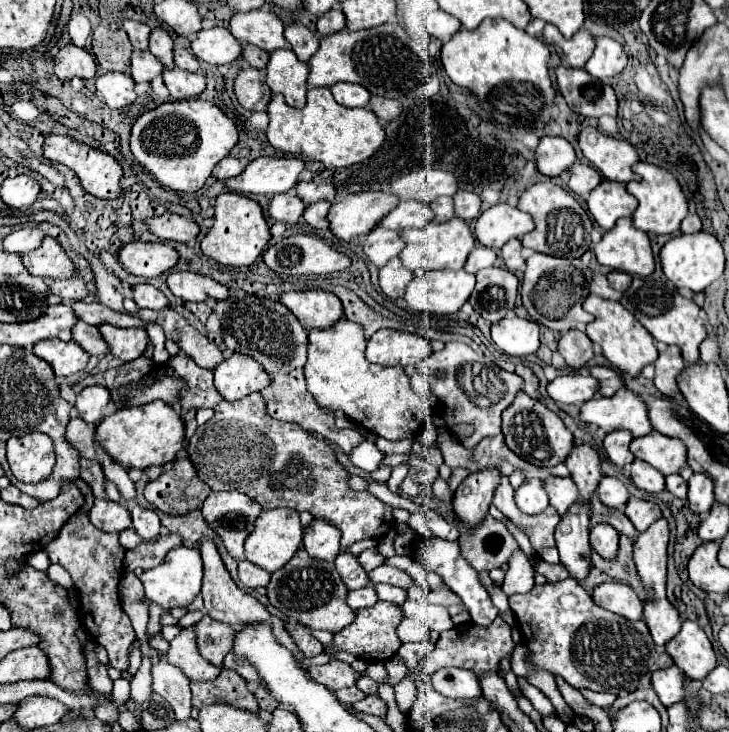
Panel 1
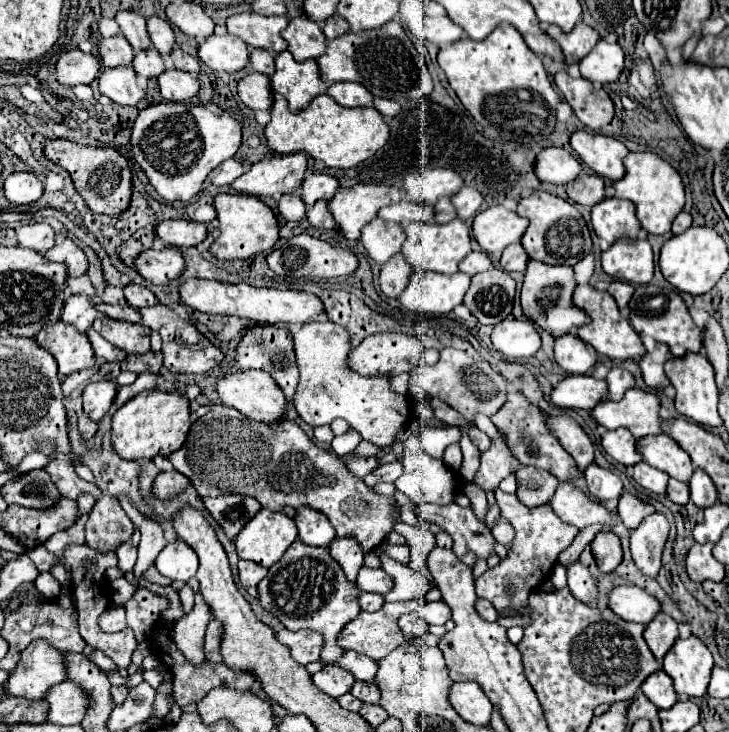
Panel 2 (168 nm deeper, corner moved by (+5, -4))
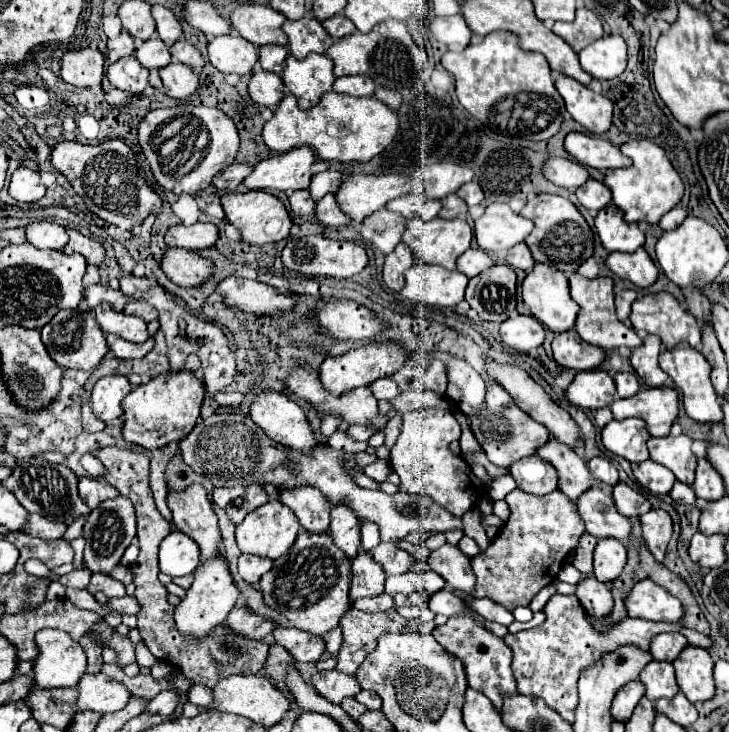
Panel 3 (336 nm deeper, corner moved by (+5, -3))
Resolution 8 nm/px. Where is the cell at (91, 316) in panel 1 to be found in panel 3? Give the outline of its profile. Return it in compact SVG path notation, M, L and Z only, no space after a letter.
M132 299L132 301L126 305L124 313L138 315L138 317L142 317L146 323L148 323L148 321L152 321L152 319L158 319L158 311L156 311L148 301L144 301L144 299L138 299L138 301L134 301L134 299Z

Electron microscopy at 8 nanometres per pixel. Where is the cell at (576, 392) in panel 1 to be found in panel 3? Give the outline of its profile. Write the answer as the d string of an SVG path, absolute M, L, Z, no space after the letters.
M582 371L566 389L566 397L572 405L584 409L600 409L614 401L616 385L608 371Z

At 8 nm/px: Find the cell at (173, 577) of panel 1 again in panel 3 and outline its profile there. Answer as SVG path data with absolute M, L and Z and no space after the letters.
M172 531L160 543L160 571L170 577L188 575L200 563L200 549L182 531Z

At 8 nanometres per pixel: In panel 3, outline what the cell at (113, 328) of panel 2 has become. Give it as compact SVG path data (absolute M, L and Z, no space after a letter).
M100 303L98 307L94 307L94 317L104 333L114 333L134 343L142 343L150 337L146 331L146 323L140 317L126 315L122 311L114 311L110 303Z

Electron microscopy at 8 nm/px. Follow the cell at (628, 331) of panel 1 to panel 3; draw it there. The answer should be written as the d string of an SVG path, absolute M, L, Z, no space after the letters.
M578 273L570 275L570 293L572 299L580 305L578 317L576 317L576 331L578 335L590 343L598 345L602 349L614 349L614 347L638 347L642 339L636 335L634 329L626 327L624 323L618 321L614 313L614 281L610 277L596 277L596 279L586 279Z

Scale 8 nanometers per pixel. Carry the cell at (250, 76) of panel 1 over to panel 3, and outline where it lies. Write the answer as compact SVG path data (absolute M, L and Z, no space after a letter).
M256 71L250 79L248 91L250 91L252 101L266 107L276 107L284 97L284 83L276 73Z

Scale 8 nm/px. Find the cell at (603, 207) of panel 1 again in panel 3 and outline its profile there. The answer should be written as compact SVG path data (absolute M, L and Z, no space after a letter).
M606 207L596 215L596 229L602 245L610 253L614 251L632 253L634 249L644 245L644 233L640 231L640 227L636 223L626 223L622 211L614 207Z

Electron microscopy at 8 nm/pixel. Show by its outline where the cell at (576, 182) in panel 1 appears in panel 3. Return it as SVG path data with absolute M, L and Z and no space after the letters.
M588 179L578 191L576 191L576 197L580 201L582 207L590 209L590 211L600 211L604 209L606 205L612 203L612 193L610 189L600 183L600 181L594 181L594 179Z

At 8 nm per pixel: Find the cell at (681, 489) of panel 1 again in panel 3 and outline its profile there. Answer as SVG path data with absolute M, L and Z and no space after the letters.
M680 481L674 483L674 487L670 491L670 497L676 503L682 503L682 505L696 505L696 495L694 495L692 487L686 485L686 483L680 483Z

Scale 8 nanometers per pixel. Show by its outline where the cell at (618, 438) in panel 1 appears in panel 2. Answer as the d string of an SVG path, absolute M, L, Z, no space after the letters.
M626 428L604 432L602 434L602 448L604 448L604 452L616 464L632 466L632 464L636 464L636 462L642 460L640 454L636 452L636 438Z

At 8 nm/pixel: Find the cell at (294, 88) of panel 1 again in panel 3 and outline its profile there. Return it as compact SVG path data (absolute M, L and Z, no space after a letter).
M290 55L286 59L282 81L298 99L298 105L302 109L310 109L324 93L332 91L332 83L336 79L332 69L334 63L328 59L328 55L310 55L302 61Z

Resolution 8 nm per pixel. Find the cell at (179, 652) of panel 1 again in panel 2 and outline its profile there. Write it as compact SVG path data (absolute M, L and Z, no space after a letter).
M196 594L192 612L182 616L172 628L174 644L192 666L200 666L206 660L202 644L204 644L204 630L208 622L210 622L210 608L206 608L206 602L202 600L202 596Z

